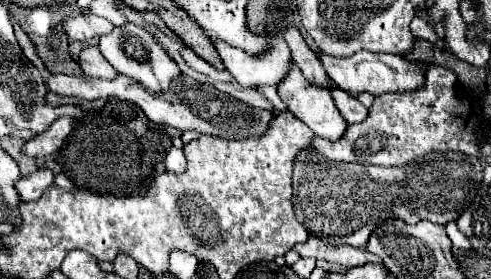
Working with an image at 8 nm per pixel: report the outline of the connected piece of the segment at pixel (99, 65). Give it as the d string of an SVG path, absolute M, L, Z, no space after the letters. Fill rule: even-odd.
M91 45L85 47L79 53L77 65L81 67L83 73L95 75L95 77L101 77L101 79L113 79L117 75L117 71L113 69L113 65L107 63L107 59L101 55L101 51L97 47L91 47Z

